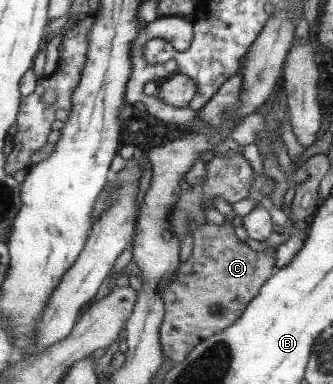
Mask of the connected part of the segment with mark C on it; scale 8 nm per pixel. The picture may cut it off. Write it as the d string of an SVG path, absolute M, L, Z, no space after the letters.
M211 222L195 226L193 254L180 264L178 278L169 282L160 295L165 310L160 328L163 362L180 363L200 342L240 320L249 302L258 296L266 280L272 278L275 248L255 252L239 240L234 229L230 222L223 226Z

